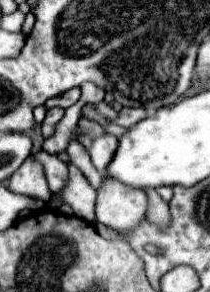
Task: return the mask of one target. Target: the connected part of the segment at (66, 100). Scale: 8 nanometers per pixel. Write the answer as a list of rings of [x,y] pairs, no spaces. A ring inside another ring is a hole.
[[[74,87],[59,96],[47,100],[45,103],[45,107],[47,109],[50,109],[59,106],[66,109],[75,104],[76,100],[79,100],[79,98],[80,98],[80,88]]]

